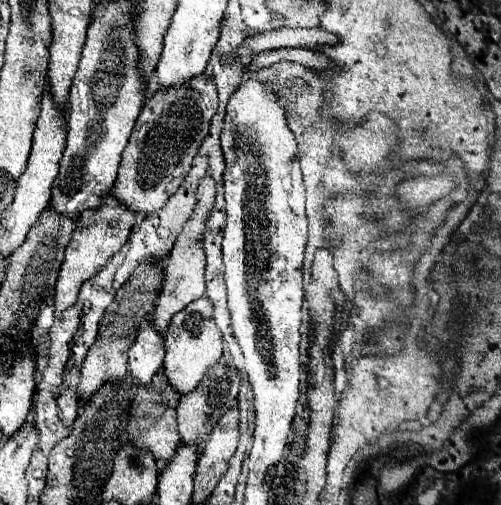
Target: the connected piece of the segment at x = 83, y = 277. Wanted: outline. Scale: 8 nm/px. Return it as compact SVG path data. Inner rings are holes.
M108 192L108 196L102 196L102 202L98 208L88 208L80 214L76 222L76 230L72 234L72 240L66 246L66 258L60 268L60 276L56 282L56 318L62 316L62 312L70 306L74 306L74 300L78 300L78 292L82 282L92 278L100 266L104 266L122 244L126 244L132 228L136 224L136 214L130 210L130 206L120 204L116 196Z

